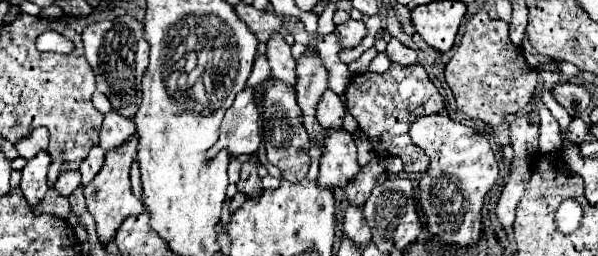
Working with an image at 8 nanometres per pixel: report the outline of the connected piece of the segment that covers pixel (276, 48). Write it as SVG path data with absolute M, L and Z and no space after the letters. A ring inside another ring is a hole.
M275 33L267 43L267 59L271 65L271 75L279 81L285 81L287 85L297 85L297 73L295 73L295 59L291 55L291 47L283 41L279 33Z

